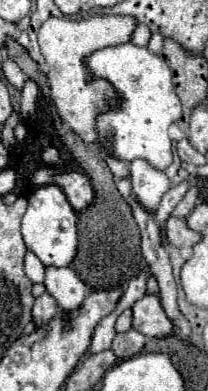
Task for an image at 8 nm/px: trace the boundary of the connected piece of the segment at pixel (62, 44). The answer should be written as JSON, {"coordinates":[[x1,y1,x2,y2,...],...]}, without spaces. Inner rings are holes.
{"coordinates":[[61,16,61,18,49,18,39,28,39,46,41,46,41,54,45,56,45,60,51,68,47,74,47,82,51,88,51,98,55,102,57,114,63,120,63,124,67,124,81,140,85,140,89,144,95,144,95,112,99,112,99,108,103,108,103,96,107,96,107,84,103,84,103,80,99,80,99,84,87,84,87,72,83,72,83,56,87,56,87,52,95,52,95,50,111,46,111,44,129,42,135,26,137,26,135,20,131,20,129,16,91,16,81,22]]}

